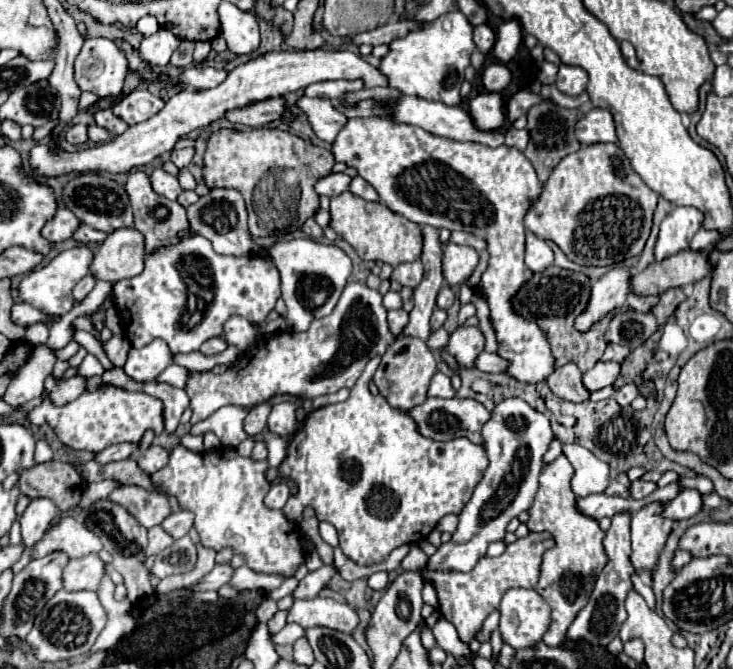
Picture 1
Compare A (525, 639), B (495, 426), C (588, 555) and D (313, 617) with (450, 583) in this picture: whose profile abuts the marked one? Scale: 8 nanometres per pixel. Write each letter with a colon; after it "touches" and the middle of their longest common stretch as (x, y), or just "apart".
A: touches (512, 588)
B: touches (456, 571)
C: touches (544, 552)
D: apart

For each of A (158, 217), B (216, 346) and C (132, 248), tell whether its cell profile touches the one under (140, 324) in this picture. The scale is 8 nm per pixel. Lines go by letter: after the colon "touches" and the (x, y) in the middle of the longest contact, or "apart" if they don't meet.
A: touches (170, 242)
B: touches (208, 339)
C: touches (135, 275)

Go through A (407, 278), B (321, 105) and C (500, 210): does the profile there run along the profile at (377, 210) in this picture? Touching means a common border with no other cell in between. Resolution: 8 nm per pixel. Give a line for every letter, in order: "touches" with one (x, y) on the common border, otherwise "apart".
A: touches (406, 261)
B: apart
C: touches (400, 213)

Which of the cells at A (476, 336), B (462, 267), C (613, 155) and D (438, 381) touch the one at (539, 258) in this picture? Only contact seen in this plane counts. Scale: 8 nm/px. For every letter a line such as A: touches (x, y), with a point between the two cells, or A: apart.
A: apart
B: apart
C: touches (537, 235)
D: apart

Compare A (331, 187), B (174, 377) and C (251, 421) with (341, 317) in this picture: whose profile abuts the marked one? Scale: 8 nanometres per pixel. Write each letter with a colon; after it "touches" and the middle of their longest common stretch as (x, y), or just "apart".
A: apart
B: touches (187, 381)
C: touches (259, 403)

